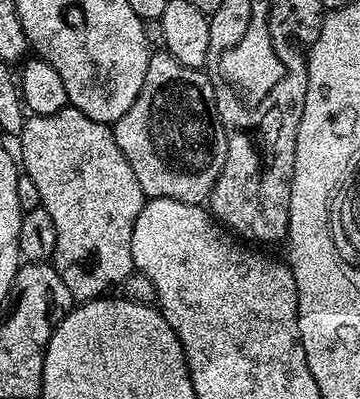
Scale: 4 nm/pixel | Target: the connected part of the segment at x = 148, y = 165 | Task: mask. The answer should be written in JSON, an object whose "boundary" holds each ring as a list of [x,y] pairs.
{"boundary":[[[164,49],[150,54],[147,77],[143,77],[143,89],[139,89],[135,105],[111,127],[123,157],[127,157],[127,165],[135,169],[135,177],[139,177],[139,185],[149,199],[174,199],[198,205],[208,200],[227,161],[227,137],[217,112],[217,92],[214,80],[202,68],[183,65]]]}

